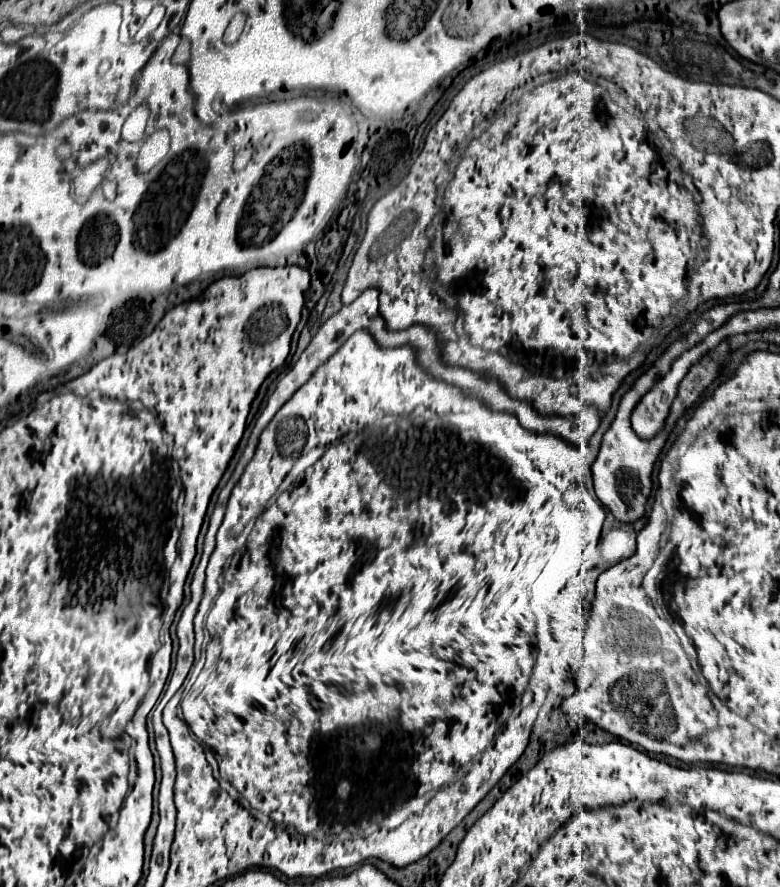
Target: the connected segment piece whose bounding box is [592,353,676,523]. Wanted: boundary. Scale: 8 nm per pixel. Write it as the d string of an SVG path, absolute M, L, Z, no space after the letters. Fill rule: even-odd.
M664 353L656 361L656 371L654 369L646 371L634 383L634 387L622 397L622 403L620 403L618 413L616 413L616 419L614 419L612 427L606 431L606 435L602 439L600 453L598 453L598 457L596 457L594 465L592 465L592 477L594 477L596 497L622 523L634 523L634 521L638 521L638 519L644 517L646 501L648 501L648 495L652 491L652 469L654 469L654 463L656 463L656 459L658 459L658 455L660 455L660 451L662 451L662 447L666 443L666 437L656 437L656 439L650 439L650 441L638 439L638 435L634 433L634 429L630 425L630 415L632 415L632 409L642 399L642 395L648 389L652 389L650 385L654 385L654 381L658 381L660 377L664 377L670 371L670 365L675 360L670 359L670 353Z

